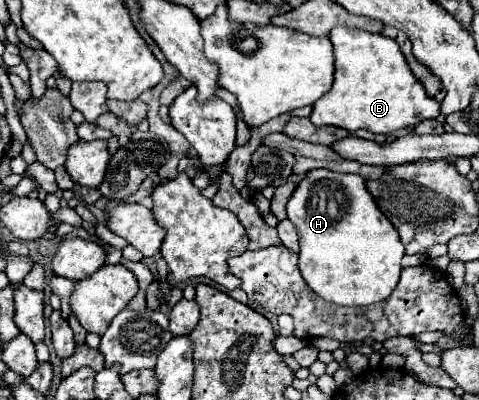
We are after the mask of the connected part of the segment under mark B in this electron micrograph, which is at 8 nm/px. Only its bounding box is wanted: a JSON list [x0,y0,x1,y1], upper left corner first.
[310,26,440,134]

